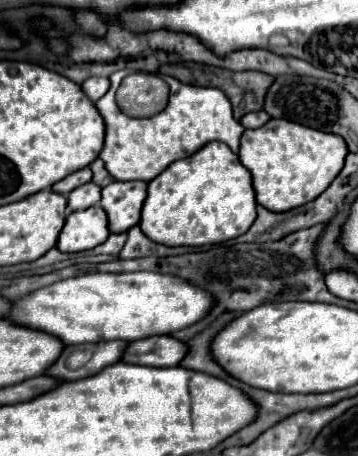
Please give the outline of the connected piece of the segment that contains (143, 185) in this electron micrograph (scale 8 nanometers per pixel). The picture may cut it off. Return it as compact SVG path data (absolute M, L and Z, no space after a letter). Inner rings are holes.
M111 182L101 190L101 208L107 212L111 232L127 232L139 222L141 206L147 196L147 182Z

